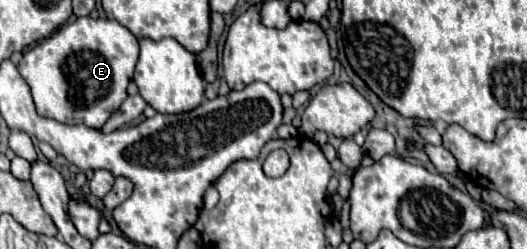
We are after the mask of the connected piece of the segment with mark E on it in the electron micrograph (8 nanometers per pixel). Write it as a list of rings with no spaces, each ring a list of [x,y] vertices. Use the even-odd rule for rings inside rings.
[[[84,16],[84,18],[74,18],[72,22],[66,22],[50,38],[36,44],[34,50],[24,52],[22,60],[18,62],[18,72],[30,86],[30,92],[40,116],[52,118],[68,126],[86,124],[90,128],[102,128],[102,124],[106,124],[106,120],[126,100],[128,96],[126,88],[132,80],[136,60],[138,60],[138,38],[126,26],[108,18],[94,20],[90,16]]]

